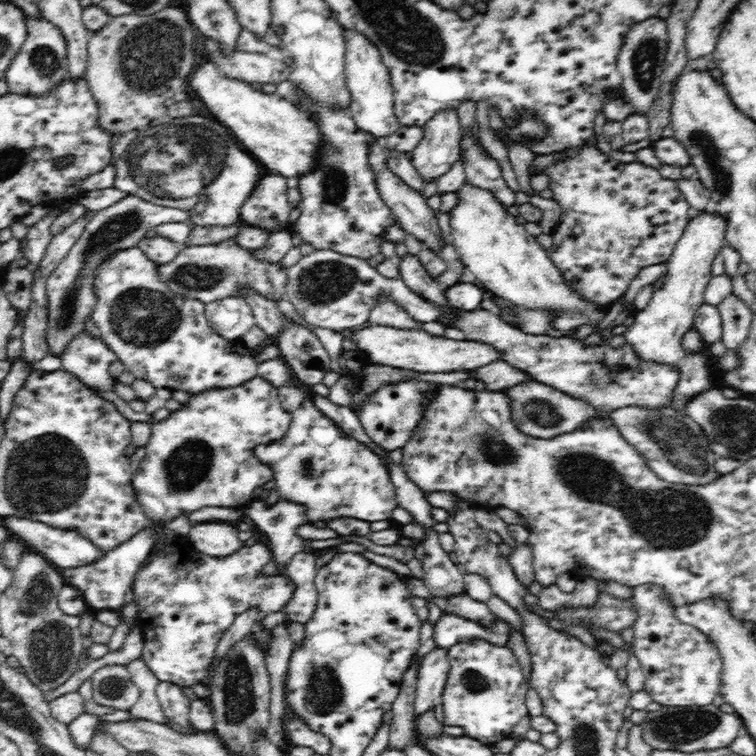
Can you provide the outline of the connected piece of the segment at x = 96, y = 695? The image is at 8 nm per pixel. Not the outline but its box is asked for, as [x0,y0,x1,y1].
[91,665,140,710]

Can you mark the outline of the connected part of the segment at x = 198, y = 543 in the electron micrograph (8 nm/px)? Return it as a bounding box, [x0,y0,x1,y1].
[187,521,242,558]

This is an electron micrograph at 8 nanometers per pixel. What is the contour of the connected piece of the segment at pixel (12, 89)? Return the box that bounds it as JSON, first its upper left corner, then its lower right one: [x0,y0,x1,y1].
[4,17,68,95]

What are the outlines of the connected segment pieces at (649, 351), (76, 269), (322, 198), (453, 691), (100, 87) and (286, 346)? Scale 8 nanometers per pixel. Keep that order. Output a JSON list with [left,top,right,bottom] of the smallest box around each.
[[623,209,726,368],[46,194,193,357],[293,88,397,259],[440,638,530,746],[84,7,196,136],[275,321,332,385]]

